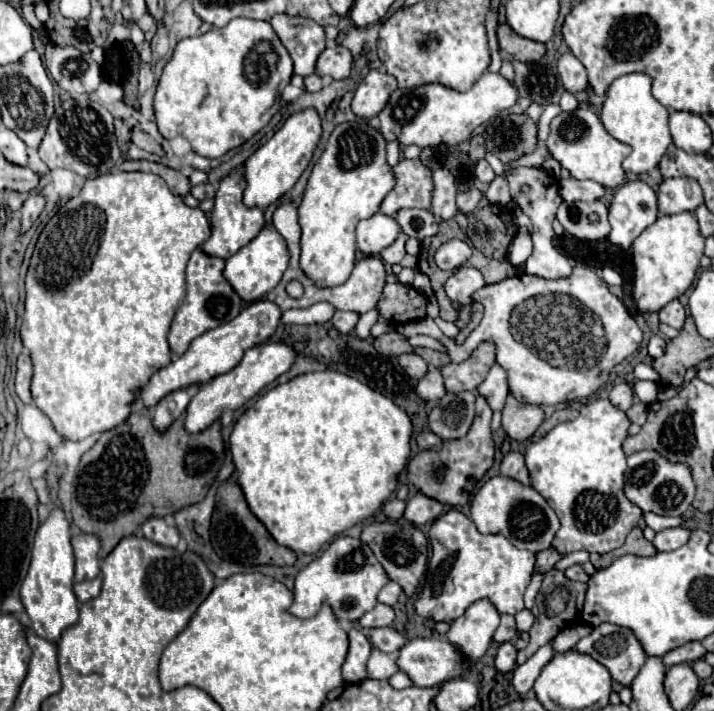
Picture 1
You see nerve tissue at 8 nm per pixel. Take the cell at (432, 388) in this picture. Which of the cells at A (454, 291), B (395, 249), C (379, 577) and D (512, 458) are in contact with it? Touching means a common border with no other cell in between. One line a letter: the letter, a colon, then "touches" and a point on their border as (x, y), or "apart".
A: apart
B: apart
C: apart
D: apart

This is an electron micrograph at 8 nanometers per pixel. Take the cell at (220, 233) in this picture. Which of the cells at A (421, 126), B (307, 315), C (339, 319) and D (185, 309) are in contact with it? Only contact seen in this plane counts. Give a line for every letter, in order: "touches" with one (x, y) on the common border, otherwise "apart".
A: apart
B: apart
C: apart
D: touches (211, 255)

